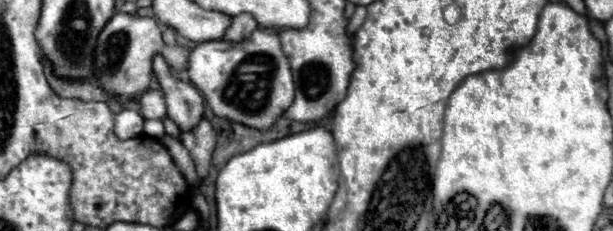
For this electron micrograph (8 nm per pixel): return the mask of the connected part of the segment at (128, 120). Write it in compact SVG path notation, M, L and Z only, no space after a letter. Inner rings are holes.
M122 110L114 118L114 134L118 138L122 138L122 140L140 136L142 134L142 124L144 124L144 118L140 116L140 112L136 112L136 110Z

